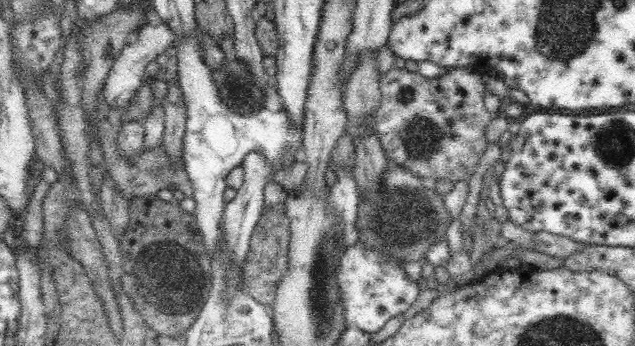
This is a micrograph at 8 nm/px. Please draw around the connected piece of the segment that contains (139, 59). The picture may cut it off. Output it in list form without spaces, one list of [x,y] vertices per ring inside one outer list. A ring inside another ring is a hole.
[[[164,21],[157,25],[144,24],[137,30],[135,37],[120,51],[120,54],[113,62],[102,90],[102,97],[110,107],[121,107],[127,105],[134,97],[134,93],[140,88],[146,79],[146,66],[156,56],[162,54],[167,48],[173,47],[176,42],[176,35],[172,28],[168,27]]]

